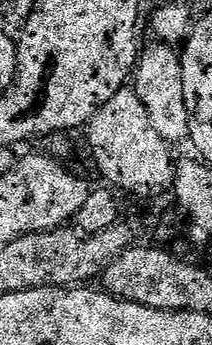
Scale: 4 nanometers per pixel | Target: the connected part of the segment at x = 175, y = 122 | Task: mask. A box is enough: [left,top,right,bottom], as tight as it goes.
[132,41,190,144]

